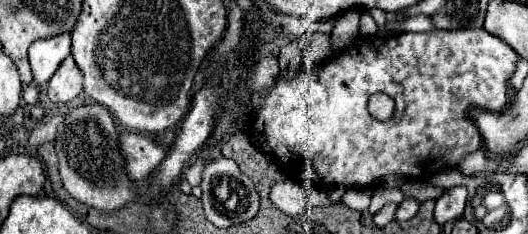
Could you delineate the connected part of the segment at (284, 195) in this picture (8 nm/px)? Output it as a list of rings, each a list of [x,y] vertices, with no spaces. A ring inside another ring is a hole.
[[[293,181],[275,183],[271,187],[269,197],[271,197],[273,205],[277,209],[281,209],[283,213],[287,213],[289,217],[301,217],[311,207],[311,201],[309,201],[307,193],[303,191],[303,187]]]

